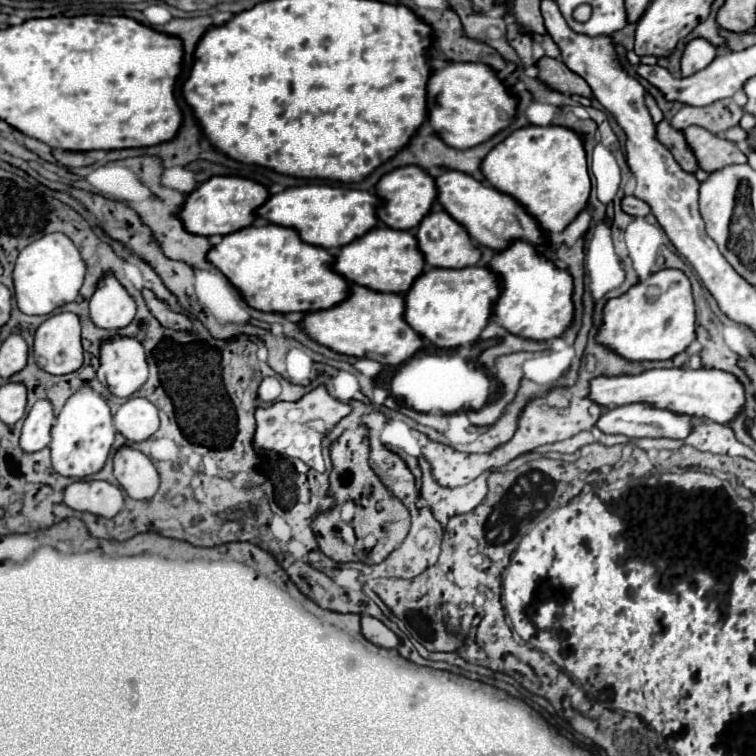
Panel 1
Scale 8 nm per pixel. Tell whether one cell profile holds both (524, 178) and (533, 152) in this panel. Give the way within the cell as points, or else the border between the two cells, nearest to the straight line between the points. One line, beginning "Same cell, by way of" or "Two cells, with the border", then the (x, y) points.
Same cell, by way of (529, 164)

